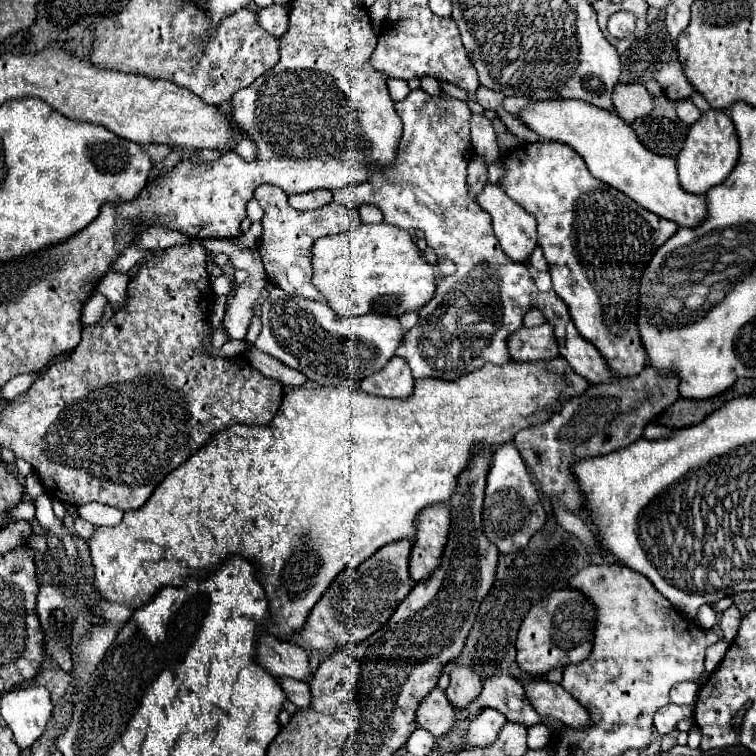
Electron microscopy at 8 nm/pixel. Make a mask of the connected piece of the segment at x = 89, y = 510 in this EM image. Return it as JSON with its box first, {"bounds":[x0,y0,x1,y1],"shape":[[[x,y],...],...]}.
{"bounds":[78,502,124,527],"shape":[[[92,502],[79,507],[78,514],[96,527],[114,527],[120,524],[124,512],[108,505]]]}

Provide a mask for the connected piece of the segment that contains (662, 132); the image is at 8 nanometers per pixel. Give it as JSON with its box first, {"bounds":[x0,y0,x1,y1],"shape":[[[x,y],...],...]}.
{"bounds":[632,94,688,156],"shape":[[[664,94],[654,96],[654,108],[648,116],[632,124],[638,140],[654,154],[676,156],[684,144],[688,126],[676,116],[676,104]]]}

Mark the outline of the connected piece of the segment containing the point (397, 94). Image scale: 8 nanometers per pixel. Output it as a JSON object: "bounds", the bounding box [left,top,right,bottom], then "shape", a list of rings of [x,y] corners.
{"bounds":[388,78,410,102],"shape":[[[390,78],[388,80],[388,90],[390,90],[390,96],[392,96],[394,102],[404,100],[408,96],[408,92],[410,92],[408,84],[404,80],[398,80],[398,78]]]}

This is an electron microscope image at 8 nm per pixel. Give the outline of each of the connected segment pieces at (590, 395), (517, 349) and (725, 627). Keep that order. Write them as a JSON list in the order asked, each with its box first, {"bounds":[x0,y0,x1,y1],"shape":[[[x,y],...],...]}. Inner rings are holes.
[{"bounds":[514,366,678,512],"shape":[[[646,366],[638,376],[620,378],[620,384],[590,384],[584,394],[568,398],[562,408],[550,416],[550,420],[518,432],[514,446],[536,474],[546,502],[562,502],[570,512],[578,512],[584,500],[576,478],[570,472],[572,462],[590,456],[604,456],[608,452],[630,446],[642,438],[646,424],[650,424],[666,406],[674,404],[678,398],[678,378],[664,378],[652,366]]]},{"bounds":[508,326,558,362],"shape":[[[552,326],[520,328],[508,336],[508,350],[514,362],[538,362],[558,356],[558,342],[552,336]]]},{"bounds":[720,606,740,642],"shape":[[[730,606],[728,610],[724,610],[720,616],[720,626],[724,632],[724,640],[732,642],[738,632],[738,626],[740,626],[740,610],[736,606]]]}]

